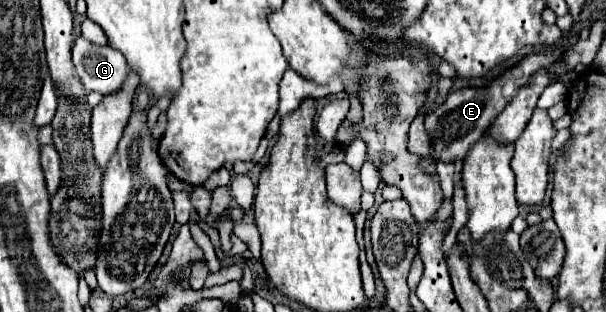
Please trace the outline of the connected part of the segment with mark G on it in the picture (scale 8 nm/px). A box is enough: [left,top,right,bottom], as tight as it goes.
[72,35,130,95]

